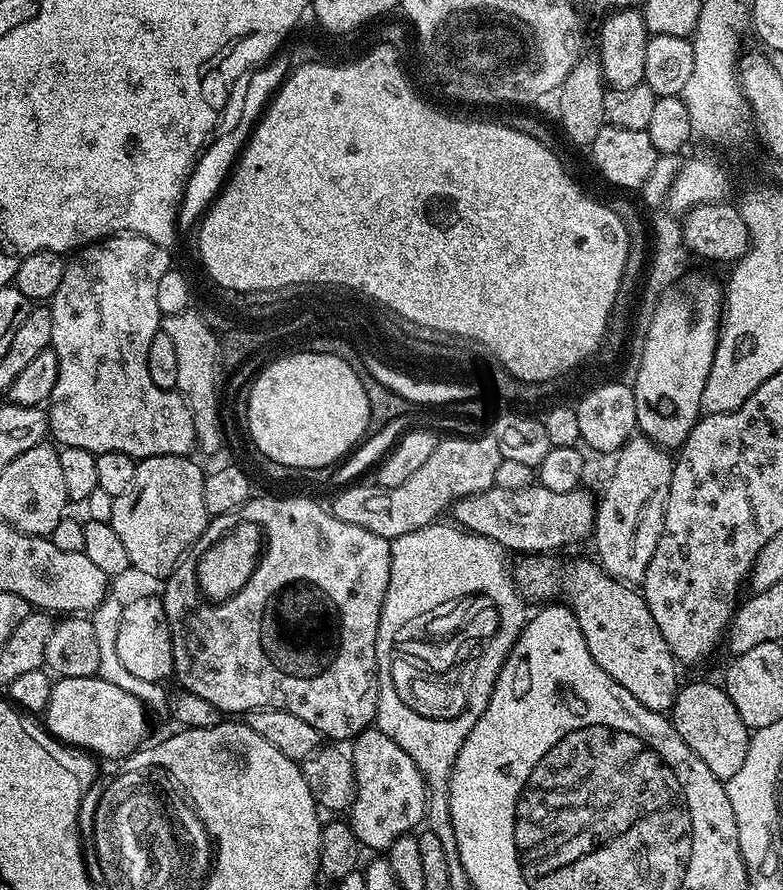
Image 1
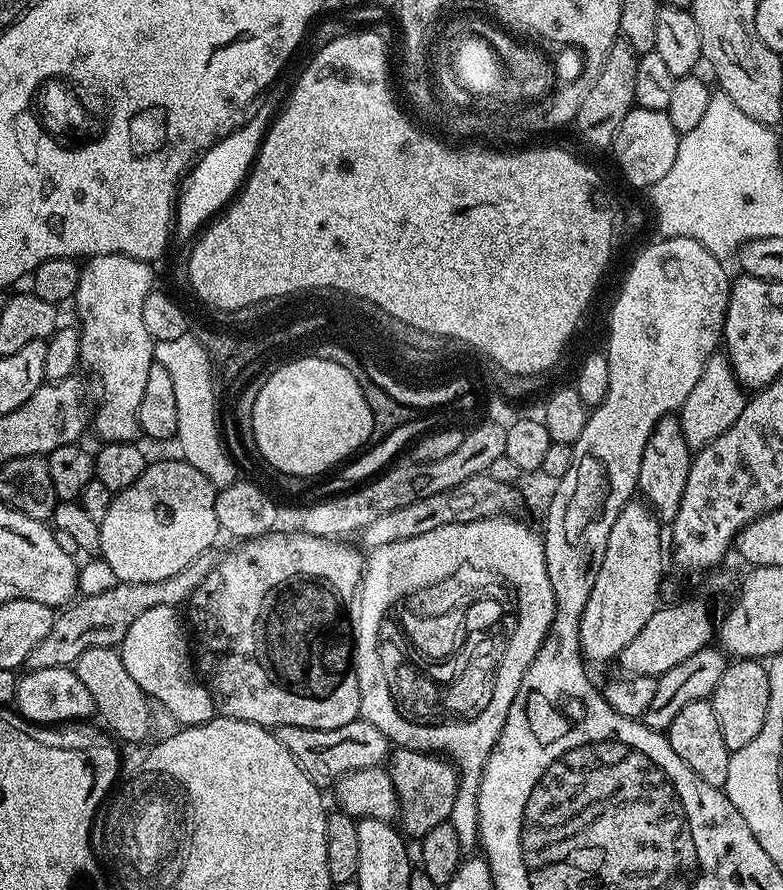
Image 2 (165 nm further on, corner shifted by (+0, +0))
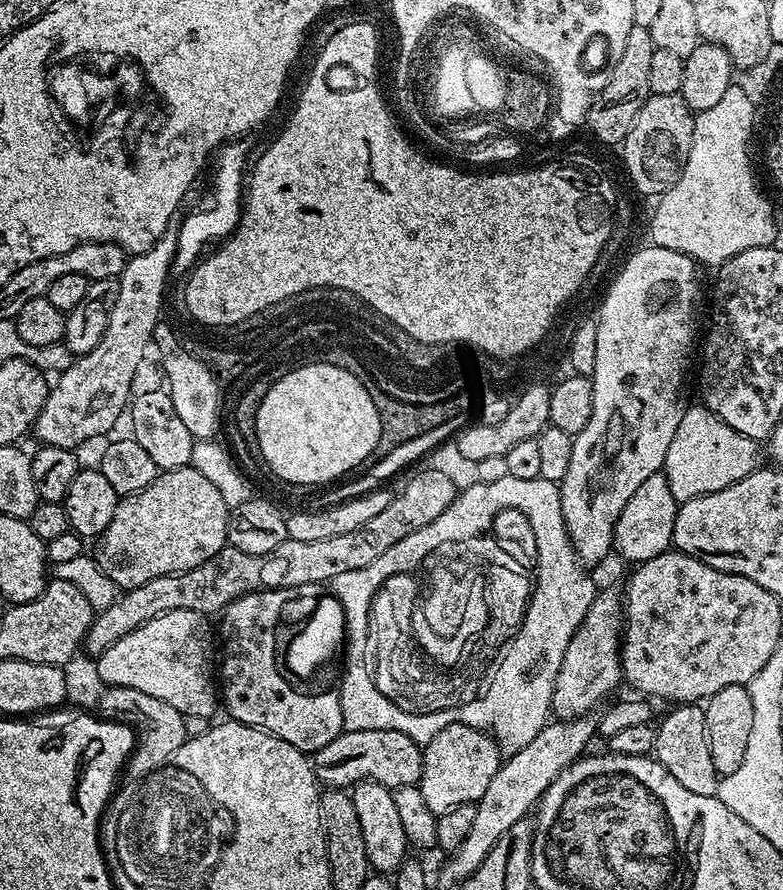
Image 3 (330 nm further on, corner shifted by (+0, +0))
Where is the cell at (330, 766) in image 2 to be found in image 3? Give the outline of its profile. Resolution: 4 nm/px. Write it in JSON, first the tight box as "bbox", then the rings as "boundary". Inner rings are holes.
{"bbox":[311,730,422,789],"boundary":[[[354,730],[343,731],[334,742],[326,742],[322,750],[311,753],[312,772],[325,789],[351,789],[353,784],[364,780],[377,780],[390,789],[419,785],[422,774],[421,745],[398,730]]]}

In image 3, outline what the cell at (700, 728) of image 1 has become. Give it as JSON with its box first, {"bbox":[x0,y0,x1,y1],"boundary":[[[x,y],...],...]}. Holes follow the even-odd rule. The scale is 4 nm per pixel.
{"bbox":[655,702,720,796],"boundary":[[[684,702],[673,708],[676,709],[655,729],[655,759],[659,760],[662,766],[666,766],[666,770],[674,774],[677,782],[686,786],[686,790],[693,794],[715,796],[720,777],[714,770],[714,758],[710,758],[704,709],[696,702]]]}

